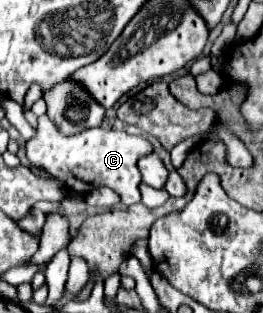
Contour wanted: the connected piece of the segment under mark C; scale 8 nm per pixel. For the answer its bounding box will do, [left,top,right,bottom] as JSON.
[27,114,153,206]

